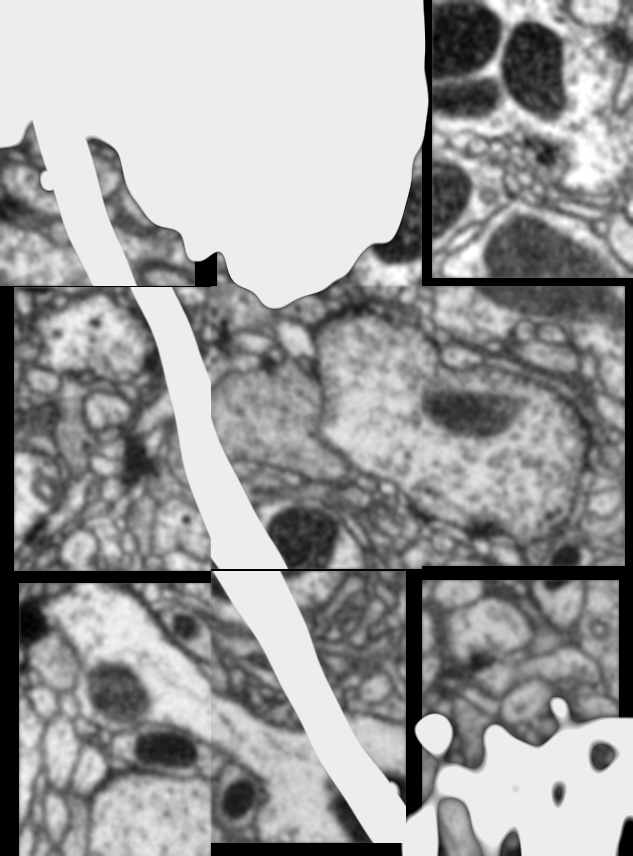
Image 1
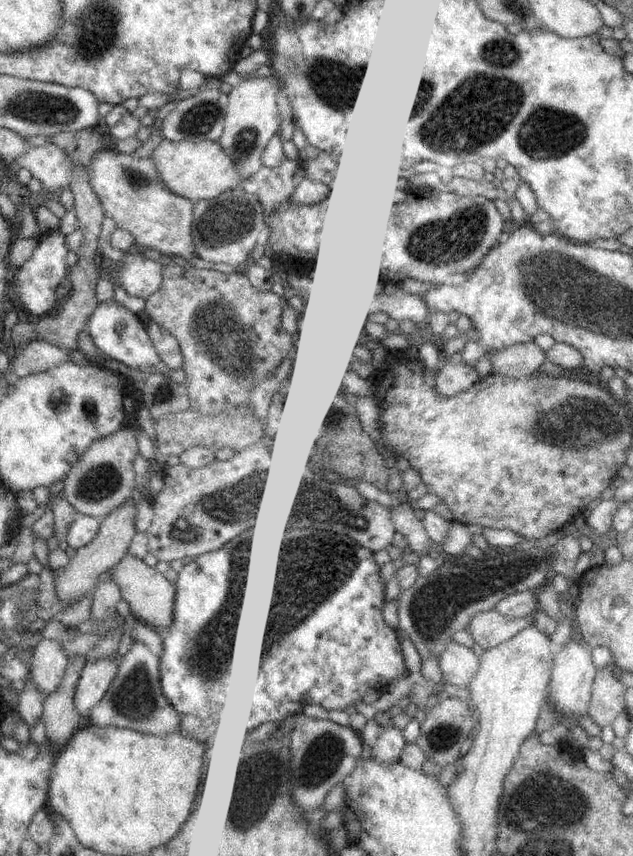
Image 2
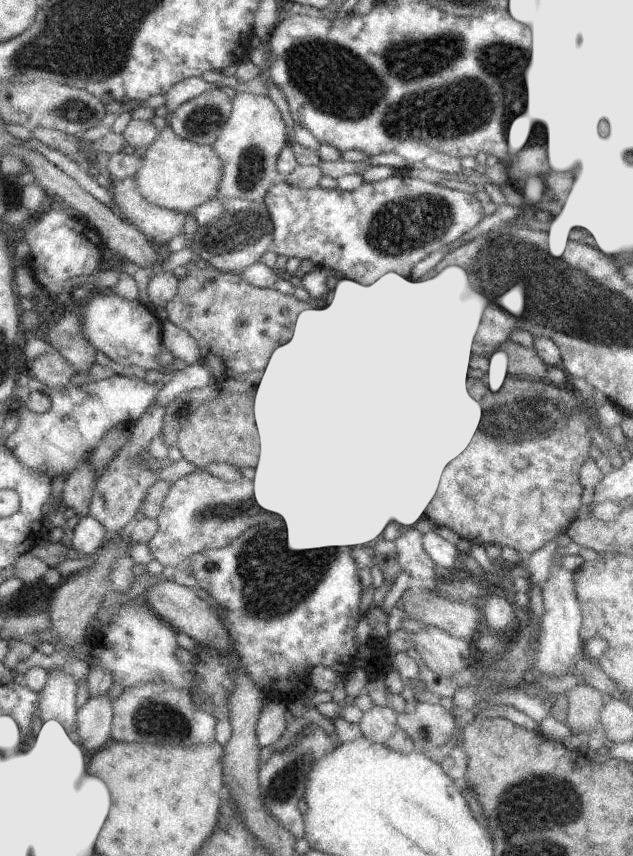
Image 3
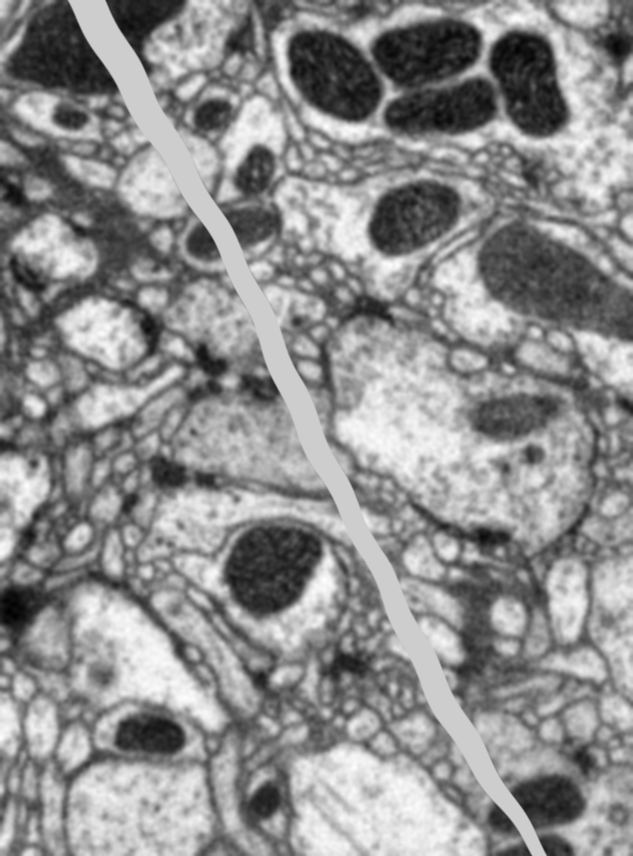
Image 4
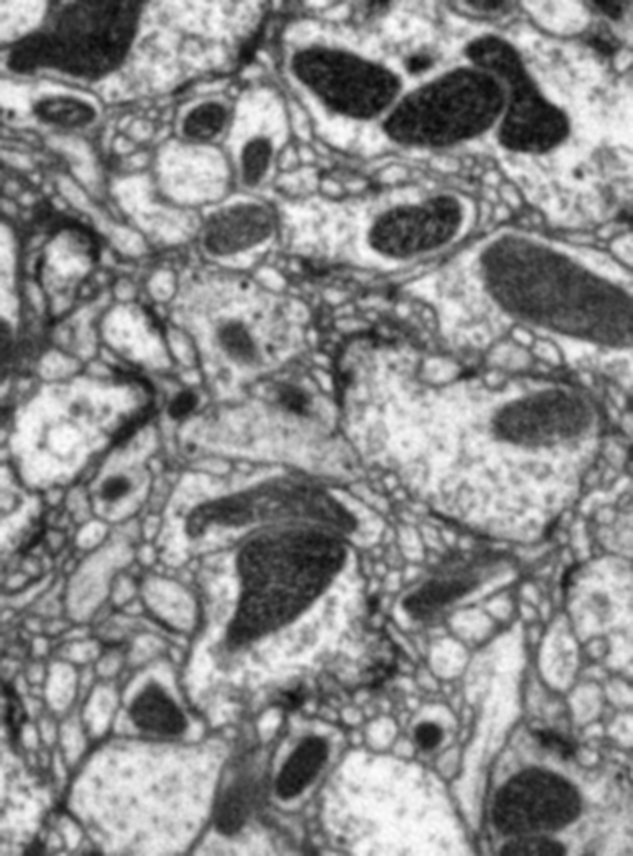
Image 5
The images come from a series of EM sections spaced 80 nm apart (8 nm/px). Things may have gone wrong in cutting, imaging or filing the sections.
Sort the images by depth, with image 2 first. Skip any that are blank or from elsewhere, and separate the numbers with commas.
2, 5, 3, 4, 1

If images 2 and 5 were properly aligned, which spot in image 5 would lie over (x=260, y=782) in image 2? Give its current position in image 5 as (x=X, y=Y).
(x=249, y=780)

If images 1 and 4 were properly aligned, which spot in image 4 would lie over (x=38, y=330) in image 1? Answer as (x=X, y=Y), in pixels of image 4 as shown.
(x=36, y=323)

